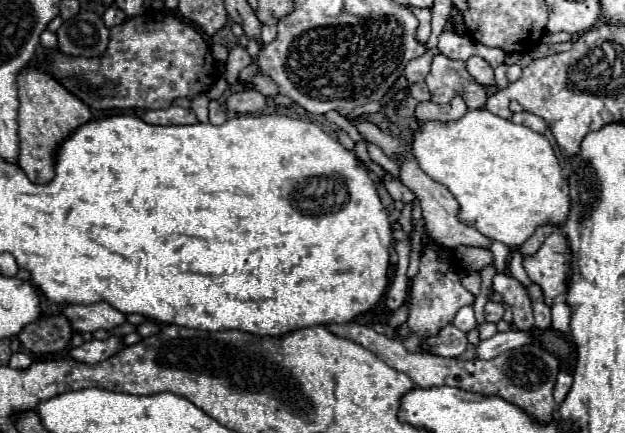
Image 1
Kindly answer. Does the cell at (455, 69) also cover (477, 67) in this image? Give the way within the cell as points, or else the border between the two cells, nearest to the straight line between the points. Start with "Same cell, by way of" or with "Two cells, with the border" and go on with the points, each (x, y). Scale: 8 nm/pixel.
Two cells, with the border (466, 61), (465, 66), (467, 72), (479, 84), (482, 84), (485, 87)

